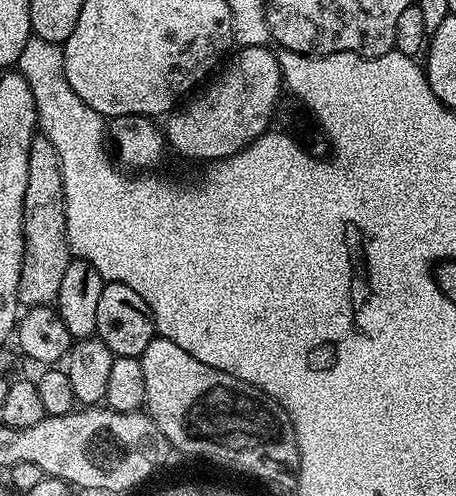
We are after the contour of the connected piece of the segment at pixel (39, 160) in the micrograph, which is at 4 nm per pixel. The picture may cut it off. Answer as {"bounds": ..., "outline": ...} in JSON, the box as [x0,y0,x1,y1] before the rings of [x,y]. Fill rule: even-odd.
{"bounds":[18,134,69,309],"outline":[[[37,134],[32,138],[30,162],[26,166],[24,257],[18,282],[18,298],[25,309],[55,305],[69,259],[66,202],[58,150],[54,150],[54,142],[50,142],[42,134]]]}

